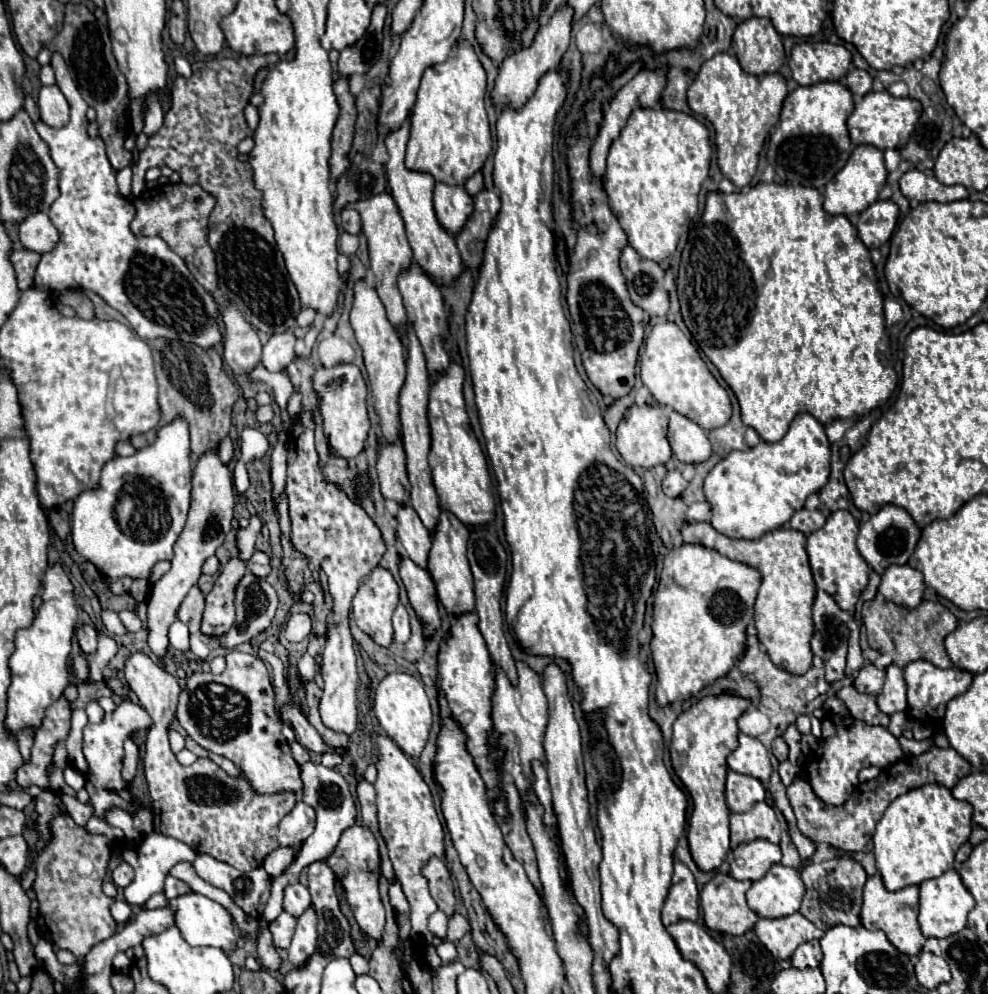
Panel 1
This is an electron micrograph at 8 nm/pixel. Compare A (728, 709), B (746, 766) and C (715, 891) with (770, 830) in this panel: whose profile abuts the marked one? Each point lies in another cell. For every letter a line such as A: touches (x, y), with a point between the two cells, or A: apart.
A: touches (729, 830)
B: apart
C: apart

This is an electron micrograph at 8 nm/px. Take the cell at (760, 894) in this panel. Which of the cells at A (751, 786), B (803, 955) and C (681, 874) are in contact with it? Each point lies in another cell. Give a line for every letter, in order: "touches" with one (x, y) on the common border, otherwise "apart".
A: apart
B: apart
C: apart

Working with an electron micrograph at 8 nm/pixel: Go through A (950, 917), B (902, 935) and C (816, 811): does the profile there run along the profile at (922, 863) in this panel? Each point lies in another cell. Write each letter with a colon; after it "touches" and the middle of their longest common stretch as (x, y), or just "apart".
A: touches (937, 877)
B: touches (893, 891)
C: touches (897, 797)

